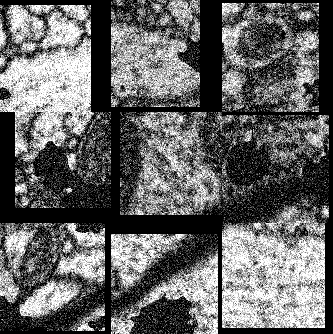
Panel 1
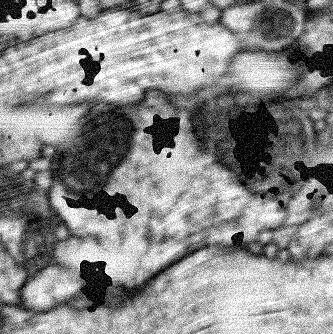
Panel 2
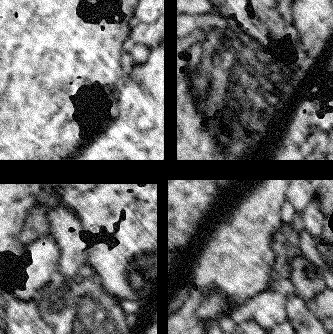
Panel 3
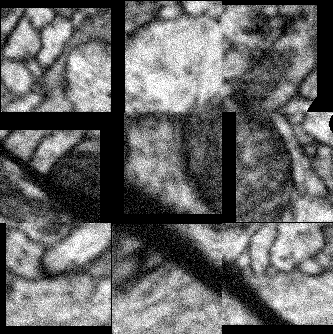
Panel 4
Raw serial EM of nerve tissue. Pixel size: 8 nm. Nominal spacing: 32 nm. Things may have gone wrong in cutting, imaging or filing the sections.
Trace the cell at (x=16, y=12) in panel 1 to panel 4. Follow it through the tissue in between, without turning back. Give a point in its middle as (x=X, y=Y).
(x=24, y=43)

